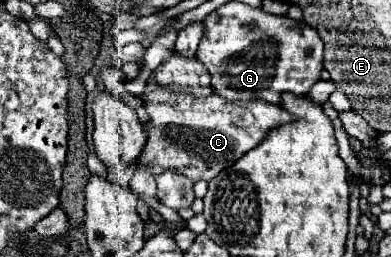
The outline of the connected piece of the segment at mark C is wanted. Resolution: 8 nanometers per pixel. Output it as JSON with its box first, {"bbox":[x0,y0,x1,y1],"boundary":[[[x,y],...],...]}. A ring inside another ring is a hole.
{"bbox":[135,91,291,183],"boundary":[[[189,91],[183,101],[175,101],[175,97],[179,95],[173,95],[169,101],[147,105],[149,121],[143,125],[147,143],[135,161],[137,171],[149,173],[153,177],[171,171],[191,179],[193,183],[211,181],[219,171],[223,171],[223,167],[231,167],[239,155],[259,145],[271,127],[279,127],[279,123],[291,121],[287,111],[261,99],[229,103],[221,95],[215,95],[215,91],[203,97],[203,103]]]}

